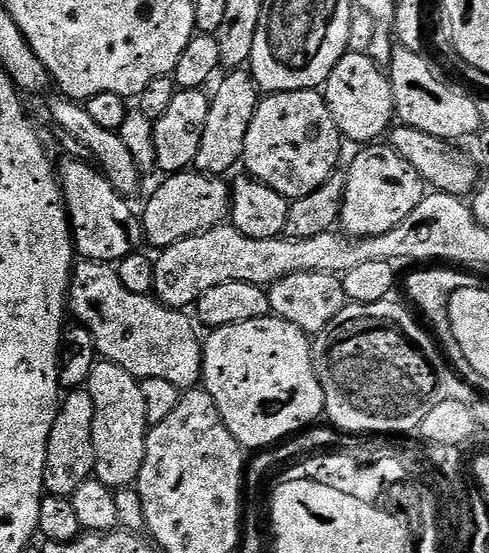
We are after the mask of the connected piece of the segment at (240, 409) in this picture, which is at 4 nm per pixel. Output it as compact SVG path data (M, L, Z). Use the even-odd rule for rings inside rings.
M270 315L263 319L248 321L247 323L231 323L227 327L219 327L218 329L212 330L208 335L210 337L208 338L206 336L203 341L203 356L205 359L203 388L206 393L209 393L215 399L215 407L221 412L223 423L229 428L231 435L237 437L237 441L242 447L250 447L249 445L257 445L256 447L272 447L278 444L279 439L288 439L294 436L295 431L300 430L303 423L316 422L319 415L324 414L325 396L317 384L315 367L311 364L311 341L306 334L302 333L299 327L287 323L282 317Z

